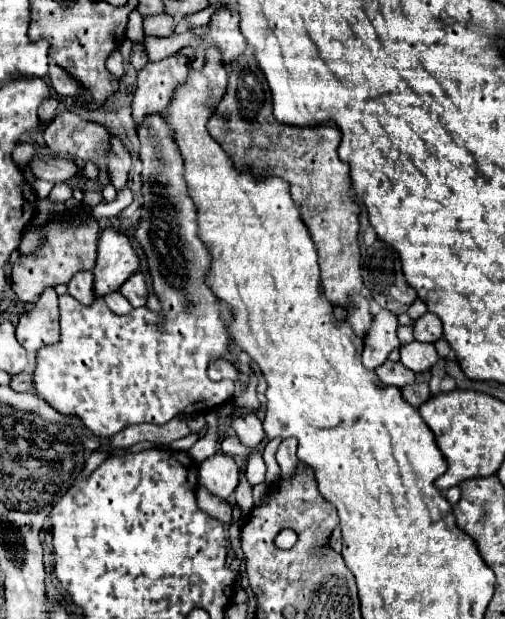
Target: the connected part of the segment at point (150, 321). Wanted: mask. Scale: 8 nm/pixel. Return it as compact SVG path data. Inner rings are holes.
M155 113L143 119L137 131L139 135L139 157L143 163L143 207L141 221L135 231L137 243L143 247L149 271L153 277L155 295L159 297L167 319L149 311L147 307L133 309L131 313L119 317L101 299L93 305L81 305L71 295L59 297L61 309L61 341L47 345L37 353L37 367L33 373L35 391L61 415L77 415L85 427L97 437L113 437L129 425L155 423L163 425L177 415L207 413L233 397L233 381L211 381L207 377L207 367L211 359L223 357L231 347L231 337L227 335L223 319L219 319L219 299L205 285L205 275L209 271L211 257L205 245L197 237L197 211L193 199L187 195L183 179L183 161L171 137L171 129L163 113Z

